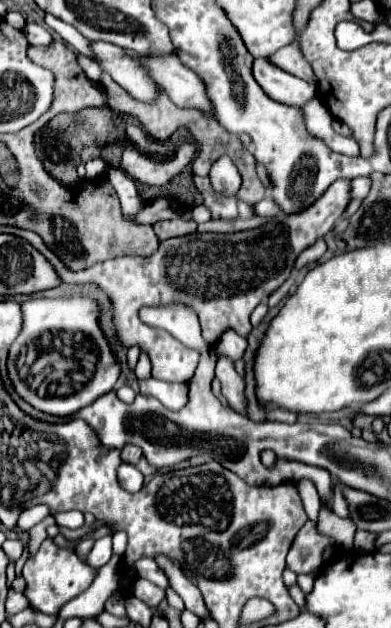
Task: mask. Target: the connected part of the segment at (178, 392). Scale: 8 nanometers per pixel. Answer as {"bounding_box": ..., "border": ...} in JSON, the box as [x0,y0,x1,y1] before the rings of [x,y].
{"bounding_box":[139,379,189,411],"border":[[[147,379],[139,381],[139,385],[143,393],[157,397],[167,409],[179,411],[187,403],[187,391],[189,391],[187,383],[167,383],[167,381]]]}

